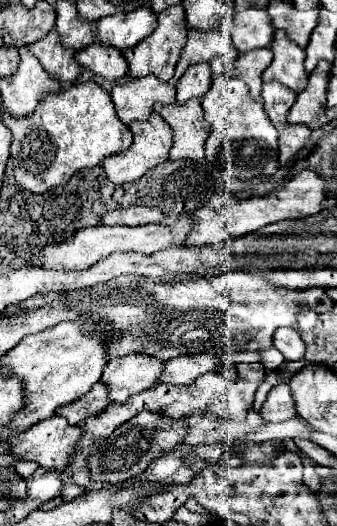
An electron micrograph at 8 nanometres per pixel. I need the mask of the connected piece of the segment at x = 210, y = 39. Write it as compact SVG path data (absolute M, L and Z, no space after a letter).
M188 30L188 42L182 48L180 60L176 64L176 72L172 76L172 84L176 84L182 74L198 62L210 62L210 58L214 58L218 54L218 38L220 32L198 32L198 30Z

